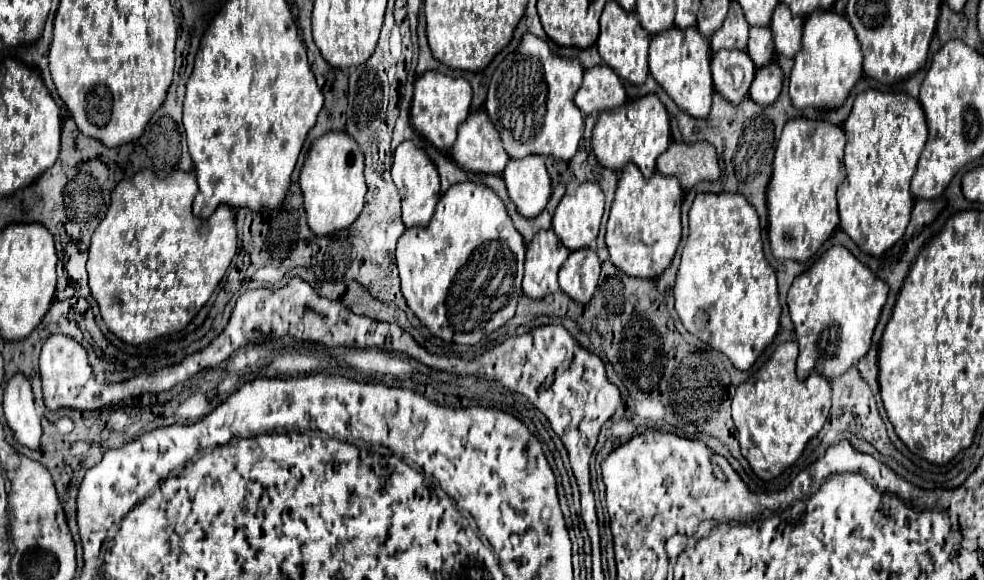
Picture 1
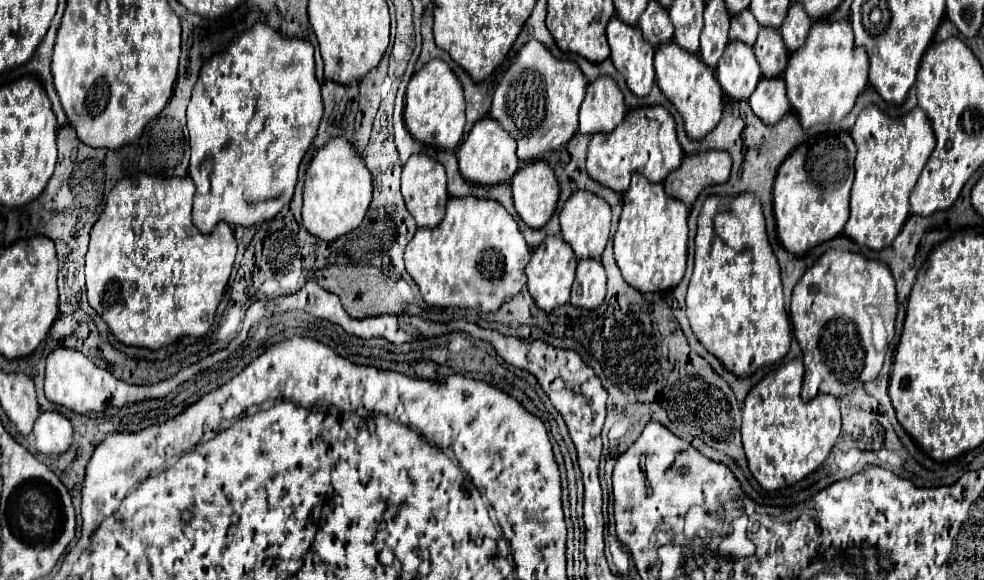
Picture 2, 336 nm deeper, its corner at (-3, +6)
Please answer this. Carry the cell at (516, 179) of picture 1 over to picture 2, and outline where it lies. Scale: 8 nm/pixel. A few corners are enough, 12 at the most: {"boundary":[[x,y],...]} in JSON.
{"boundary":[[545,160],[525,164],[511,180],[515,210],[543,228],[559,200]]}

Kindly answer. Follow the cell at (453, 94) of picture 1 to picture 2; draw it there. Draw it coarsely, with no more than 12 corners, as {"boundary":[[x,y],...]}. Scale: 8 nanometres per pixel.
{"boundary":[[439,58],[407,84],[403,118],[427,146],[455,150],[463,88]]}

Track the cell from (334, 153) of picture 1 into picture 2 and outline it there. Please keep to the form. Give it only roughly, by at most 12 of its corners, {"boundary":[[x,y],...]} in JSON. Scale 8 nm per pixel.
{"boundary":[[345,138],[305,174],[303,224],[337,240],[363,222],[373,182]]}

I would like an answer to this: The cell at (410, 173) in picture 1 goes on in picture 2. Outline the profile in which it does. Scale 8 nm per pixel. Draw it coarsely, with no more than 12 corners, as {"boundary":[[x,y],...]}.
{"boundary":[[413,154],[401,192],[417,226],[435,228],[449,200],[445,168]]}

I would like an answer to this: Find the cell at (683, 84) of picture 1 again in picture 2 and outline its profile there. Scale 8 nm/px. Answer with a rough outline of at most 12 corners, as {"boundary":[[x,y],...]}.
{"boundary":[[655,50],[657,86],[701,140],[719,124],[723,90],[697,54]]}

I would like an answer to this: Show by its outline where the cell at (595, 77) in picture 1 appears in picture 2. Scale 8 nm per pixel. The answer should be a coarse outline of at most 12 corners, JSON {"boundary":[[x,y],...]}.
{"boundary":[[613,78],[587,86],[579,132],[609,134],[625,118]]}

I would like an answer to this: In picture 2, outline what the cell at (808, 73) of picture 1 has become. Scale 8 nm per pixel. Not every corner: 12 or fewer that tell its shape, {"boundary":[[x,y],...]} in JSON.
{"boundary":[[847,20],[815,22],[783,76],[801,126],[841,122],[865,90]]}

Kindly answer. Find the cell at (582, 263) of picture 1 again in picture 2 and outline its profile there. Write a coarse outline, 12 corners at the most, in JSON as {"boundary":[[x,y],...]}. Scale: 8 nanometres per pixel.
{"boundary":[[579,260],[571,304],[595,310],[605,298],[605,268]]}

